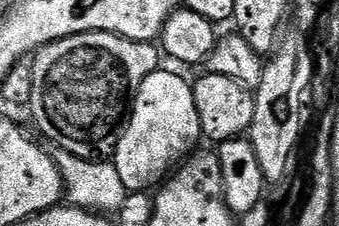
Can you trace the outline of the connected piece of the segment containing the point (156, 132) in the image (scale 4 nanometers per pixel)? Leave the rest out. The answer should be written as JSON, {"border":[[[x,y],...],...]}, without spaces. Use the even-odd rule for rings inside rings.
{"border":[[[166,68],[145,76],[113,159],[127,191],[147,192],[158,187],[200,145],[203,129],[191,88],[190,81]]]}

